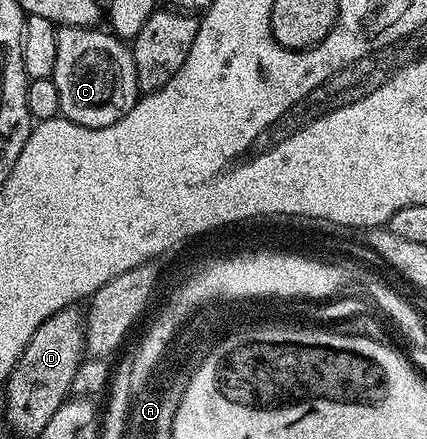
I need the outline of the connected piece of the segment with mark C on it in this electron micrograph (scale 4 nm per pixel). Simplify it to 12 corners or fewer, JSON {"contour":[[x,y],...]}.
{"contour":[[55,30],[60,114],[109,127],[141,96],[128,42]]}

